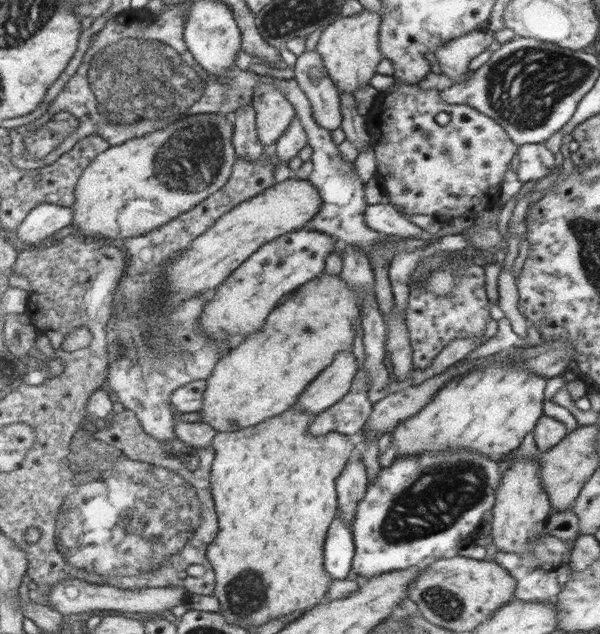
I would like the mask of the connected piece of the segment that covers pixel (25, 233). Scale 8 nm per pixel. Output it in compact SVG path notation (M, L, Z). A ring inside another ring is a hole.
M52 203L36 205L25 221L21 229L17 229L18 241L26 247L39 247L42 241L51 240L57 231L71 230L74 223L74 209Z

